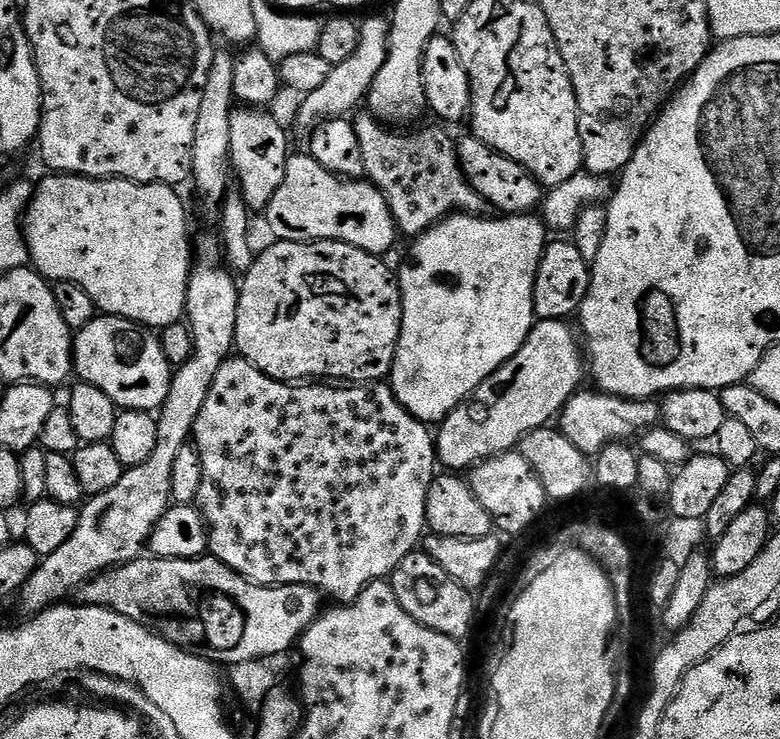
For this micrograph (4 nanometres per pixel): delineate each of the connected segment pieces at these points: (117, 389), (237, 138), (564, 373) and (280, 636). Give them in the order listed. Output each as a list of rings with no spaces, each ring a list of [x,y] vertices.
[[[97,315],[80,332],[75,333],[72,341],[72,366],[75,375],[83,383],[98,386],[106,398],[110,398],[120,410],[138,410],[155,413],[166,402],[166,394],[170,394],[173,365],[169,364],[162,350],[159,339],[151,331],[121,316]]]
[[[240,106],[232,111],[229,163],[251,211],[267,209],[270,198],[282,184],[290,155],[288,136],[287,129],[282,128],[269,111],[248,106]]]
[[[542,320],[542,321],[533,323],[532,329],[530,330],[530,334],[528,335],[528,337],[526,338],[526,342],[522,346],[522,350],[518,350],[518,354],[514,354],[514,358],[510,358],[508,361],[506,361],[504,365],[497,370],[497,372],[495,372],[494,374],[490,374],[490,378],[486,378],[486,382],[482,382],[482,386],[478,386],[476,389],[474,389],[474,391],[472,391],[472,394],[470,396],[467,396],[465,400],[462,401],[462,403],[459,404],[459,406],[455,408],[455,410],[453,410],[452,413],[450,413],[445,420],[443,420],[443,422],[439,425],[439,428],[438,428],[438,431],[440,431],[440,433],[437,431],[435,433],[434,439],[436,442],[436,459],[437,461],[439,461],[441,465],[443,465],[443,467],[444,467],[444,464],[446,467],[448,467],[445,469],[464,470],[460,468],[465,468],[465,470],[471,470],[475,468],[476,465],[479,464],[481,460],[489,460],[491,456],[501,456],[501,454],[503,454],[504,452],[511,452],[513,451],[513,449],[517,447],[517,445],[519,445],[521,439],[528,435],[528,433],[533,432],[534,430],[538,430],[539,428],[543,428],[545,426],[551,425],[553,421],[555,421],[557,417],[559,417],[560,413],[563,412],[564,410],[564,403],[566,403],[566,401],[568,401],[571,398],[571,396],[576,395],[578,389],[581,387],[580,379],[582,379],[583,376],[586,376],[586,360],[585,360],[585,357],[582,355],[582,348],[581,348],[581,345],[578,343],[577,333],[574,331],[574,328],[573,328],[574,333],[572,333],[572,328],[570,325],[571,323],[565,322],[563,320]]]
[[[148,554],[128,564],[107,568],[79,588],[78,600],[90,607],[109,608],[134,622],[151,626],[167,637],[170,643],[191,650],[198,657],[207,657],[220,666],[231,666],[250,659],[288,652],[291,644],[293,647],[299,641],[322,611],[322,596],[317,589],[301,584],[254,584],[208,554],[199,556],[196,560],[162,558]]]

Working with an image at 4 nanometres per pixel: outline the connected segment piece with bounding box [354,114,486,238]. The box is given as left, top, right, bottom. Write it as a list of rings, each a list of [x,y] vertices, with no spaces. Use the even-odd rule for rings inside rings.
[[[363,114],[364,116],[357,115],[354,123],[356,125],[356,133],[358,134],[358,146],[362,150],[362,163],[364,164],[364,176],[370,181],[373,186],[386,198],[386,202],[390,206],[390,214],[394,218],[397,229],[401,233],[404,232],[408,238],[415,238],[420,236],[426,230],[430,230],[440,220],[453,214],[480,214],[485,211],[486,201],[476,193],[468,184],[468,180],[464,177],[464,172],[460,169],[460,164],[456,158],[456,145],[453,137],[448,137],[446,133],[440,128],[420,128],[417,132],[408,132],[412,130],[393,130],[391,127],[385,126],[371,114]]]

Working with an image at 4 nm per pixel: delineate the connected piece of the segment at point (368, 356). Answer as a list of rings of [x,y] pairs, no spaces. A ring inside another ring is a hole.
[[[293,240],[272,242],[272,245],[260,252],[255,257],[253,265],[248,272],[243,273],[242,283],[239,285],[240,297],[238,298],[238,322],[236,323],[235,351],[243,359],[252,363],[255,368],[262,370],[275,380],[285,382],[304,382],[309,378],[328,378],[333,376],[333,381],[344,382],[347,376],[353,376],[356,382],[380,382],[391,373],[392,363],[396,357],[396,347],[402,326],[402,310],[404,303],[400,297],[400,282],[395,271],[392,272],[384,265],[385,261],[379,256],[371,256],[366,250],[358,250],[349,244],[337,240],[313,240],[306,244],[299,244]]]

